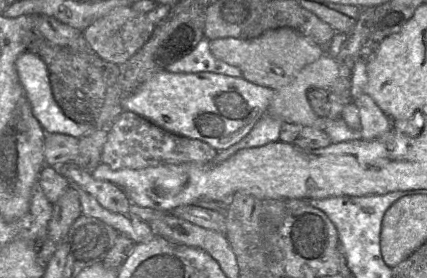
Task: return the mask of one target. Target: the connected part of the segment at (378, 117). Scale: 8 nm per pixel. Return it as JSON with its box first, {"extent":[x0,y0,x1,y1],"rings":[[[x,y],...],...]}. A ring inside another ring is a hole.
{"extent":[352,62,393,140],"rings":[[[356,62],[352,71],[352,102],[359,110],[362,139],[372,140],[392,129],[393,120],[365,92],[366,86],[366,63]]]}

